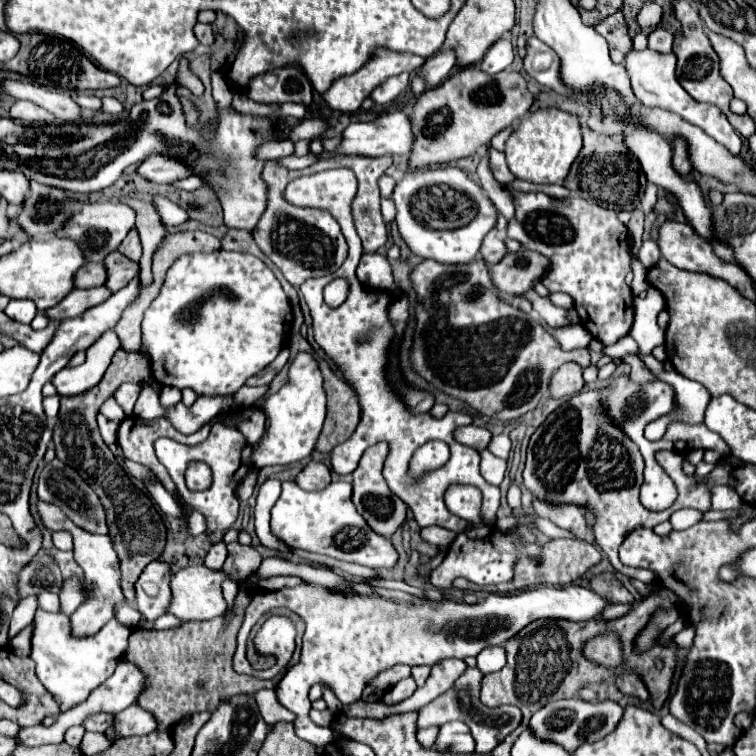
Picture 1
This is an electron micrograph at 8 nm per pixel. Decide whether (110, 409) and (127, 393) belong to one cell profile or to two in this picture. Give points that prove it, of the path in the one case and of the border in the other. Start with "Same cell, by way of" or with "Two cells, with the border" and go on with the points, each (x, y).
Two cells, with the border (113, 396), (114, 398), (116, 398), (118, 404), (122, 407), (122, 410), (124, 410), (124, 414), (126, 414), (127, 417)

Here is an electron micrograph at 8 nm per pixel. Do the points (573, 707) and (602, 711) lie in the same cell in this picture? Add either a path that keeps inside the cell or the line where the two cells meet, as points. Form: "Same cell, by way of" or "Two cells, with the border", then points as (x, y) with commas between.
Same cell, by way of (588, 710)

